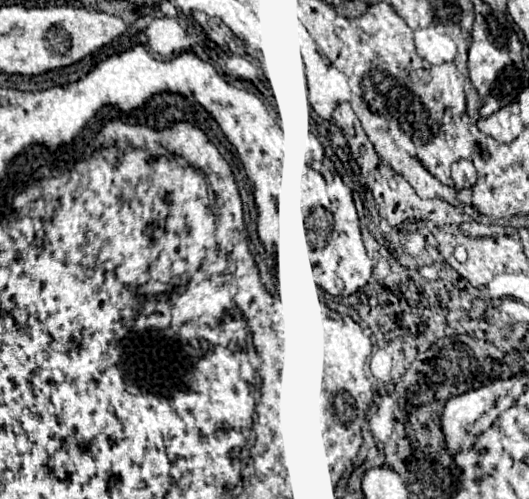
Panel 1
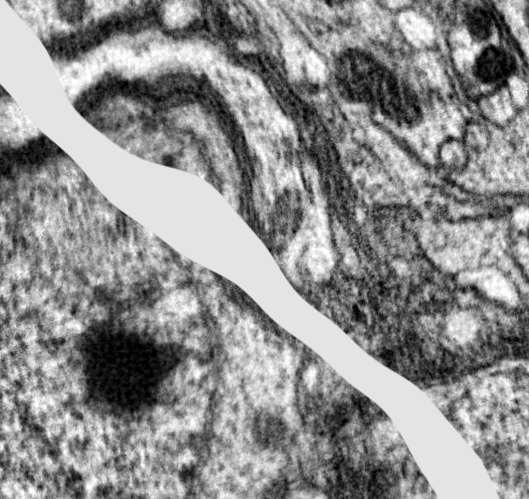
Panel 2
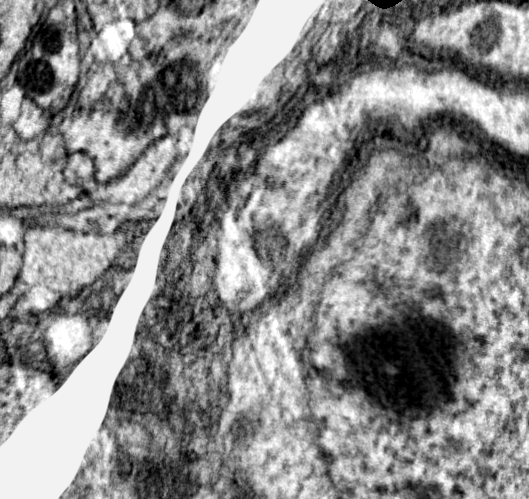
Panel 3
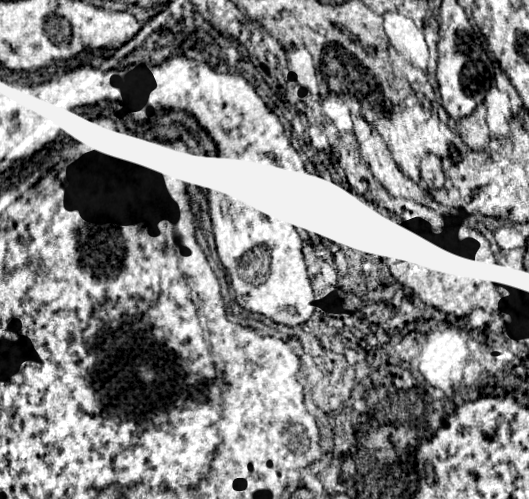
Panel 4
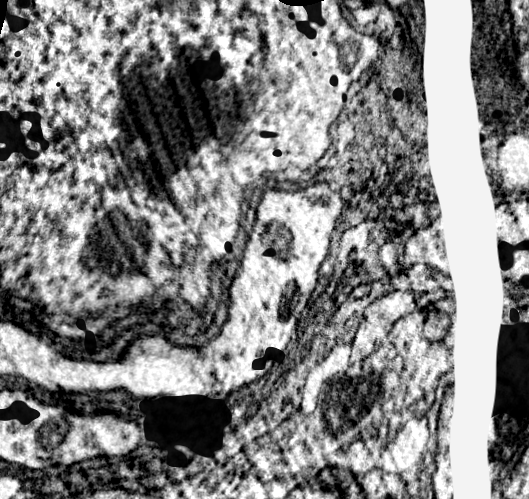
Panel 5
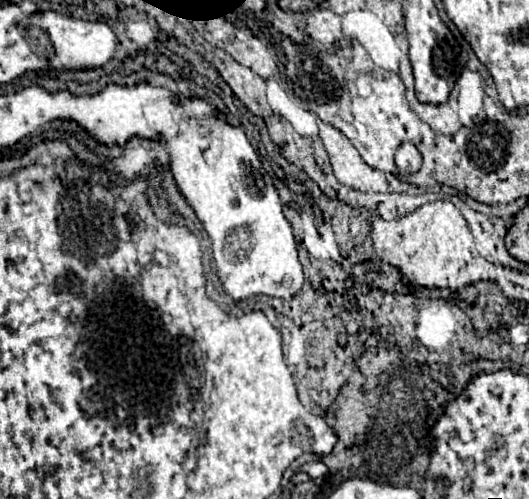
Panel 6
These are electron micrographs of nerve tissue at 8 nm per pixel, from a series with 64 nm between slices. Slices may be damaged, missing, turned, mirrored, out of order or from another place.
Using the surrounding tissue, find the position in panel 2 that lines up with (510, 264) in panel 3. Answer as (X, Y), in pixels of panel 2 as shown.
(32, 262)

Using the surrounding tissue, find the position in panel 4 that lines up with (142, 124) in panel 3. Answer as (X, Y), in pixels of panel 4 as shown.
(380, 112)

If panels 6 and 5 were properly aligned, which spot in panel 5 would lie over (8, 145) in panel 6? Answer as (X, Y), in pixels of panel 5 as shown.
(18, 324)

